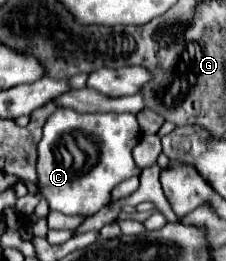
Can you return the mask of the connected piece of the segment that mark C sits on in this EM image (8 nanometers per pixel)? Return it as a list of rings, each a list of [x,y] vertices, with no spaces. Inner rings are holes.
[[[56,109],[54,115],[46,121],[44,137],[38,143],[36,193],[26,193],[24,197],[18,197],[16,207],[28,215],[34,213],[40,199],[46,199],[52,211],[60,211],[64,215],[98,213],[106,203],[110,203],[110,193],[120,181],[132,175],[140,175],[140,169],[134,165],[130,153],[132,147],[138,143],[138,137],[138,121],[132,113],[78,113],[72,109]],[[72,133],[92,137],[98,145],[98,155],[94,155],[92,159],[84,151],[68,149],[68,135]],[[80,171],[88,173],[88,181],[80,181]],[[98,177],[108,177],[108,181],[100,181]]]

